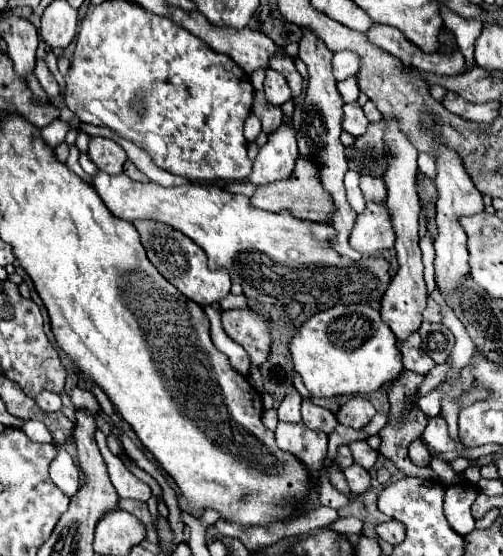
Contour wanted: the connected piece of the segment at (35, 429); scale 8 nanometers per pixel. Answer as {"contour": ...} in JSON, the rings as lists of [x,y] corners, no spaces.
{"contour":[[[27,421],[25,427],[21,429],[31,441],[37,441],[37,443],[51,443],[51,433],[47,433],[47,427],[43,423],[37,423],[37,421]]]}

